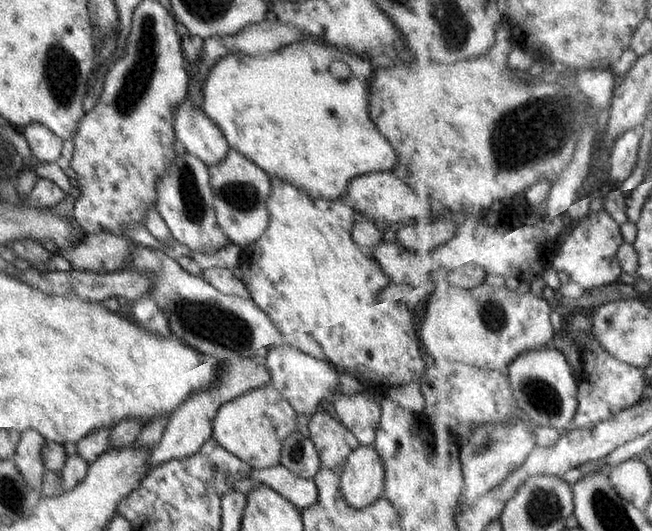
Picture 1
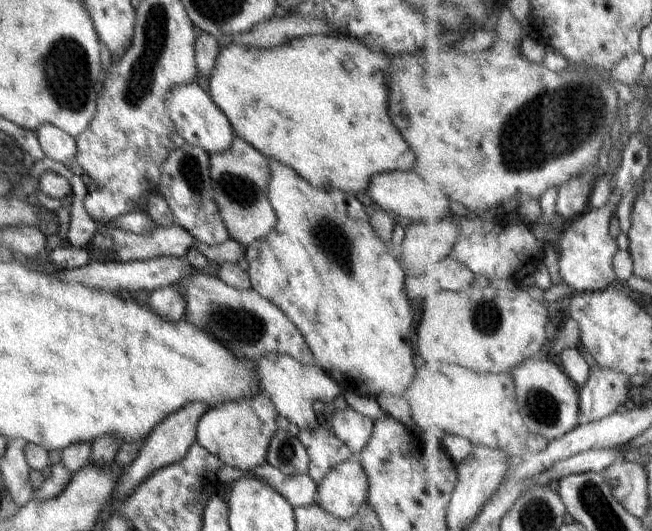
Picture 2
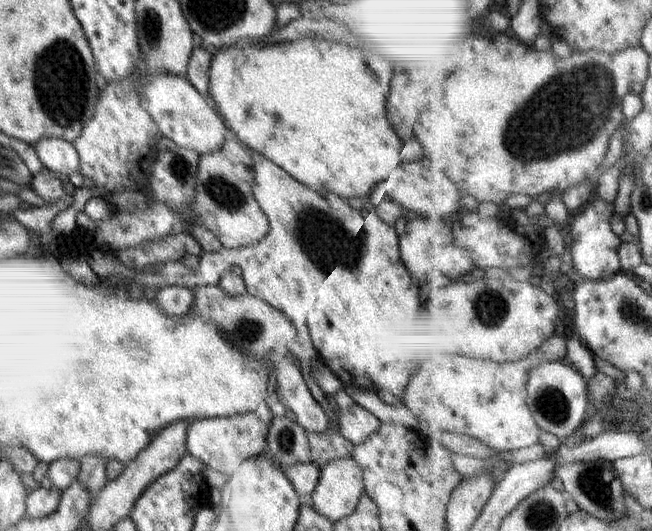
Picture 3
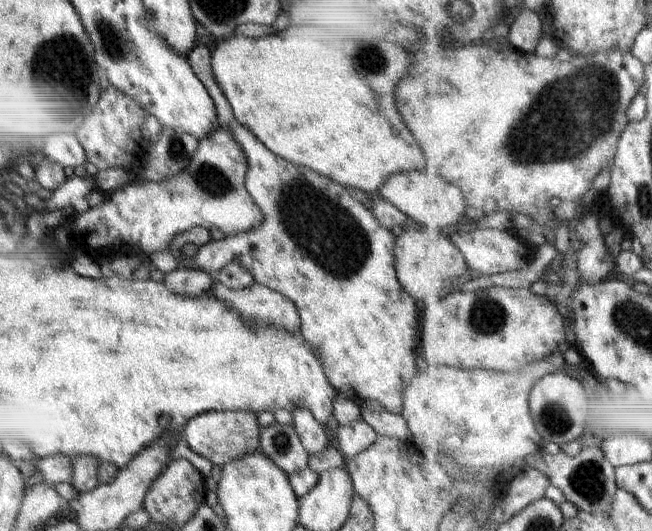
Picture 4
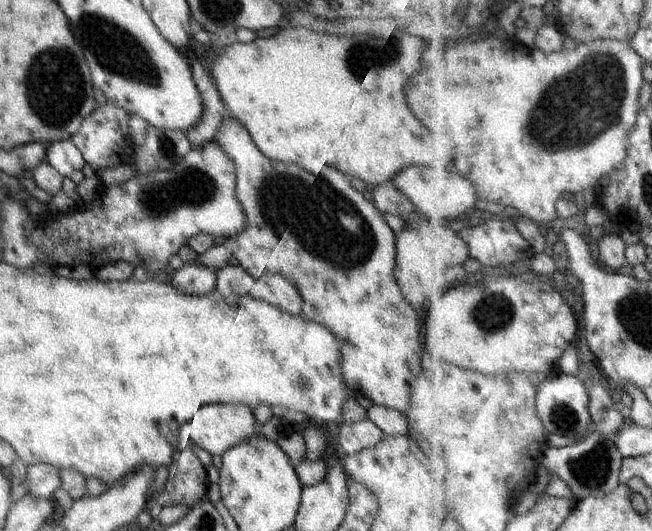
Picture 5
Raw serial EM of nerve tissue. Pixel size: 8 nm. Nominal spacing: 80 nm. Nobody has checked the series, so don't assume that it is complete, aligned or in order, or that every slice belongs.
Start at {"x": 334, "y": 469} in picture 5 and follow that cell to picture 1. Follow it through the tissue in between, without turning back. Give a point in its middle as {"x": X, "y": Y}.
{"x": 362, "y": 482}

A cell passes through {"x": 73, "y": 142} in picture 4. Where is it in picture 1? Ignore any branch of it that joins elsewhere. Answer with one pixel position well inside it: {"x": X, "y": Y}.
{"x": 45, "y": 145}

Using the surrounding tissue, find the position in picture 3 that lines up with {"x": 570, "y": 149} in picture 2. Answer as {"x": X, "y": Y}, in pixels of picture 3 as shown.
{"x": 573, "y": 141}

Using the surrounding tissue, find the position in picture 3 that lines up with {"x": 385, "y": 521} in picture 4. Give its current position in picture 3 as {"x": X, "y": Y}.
{"x": 388, "y": 513}

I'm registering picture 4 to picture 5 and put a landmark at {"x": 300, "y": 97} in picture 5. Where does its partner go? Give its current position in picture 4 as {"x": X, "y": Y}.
{"x": 304, "y": 90}

